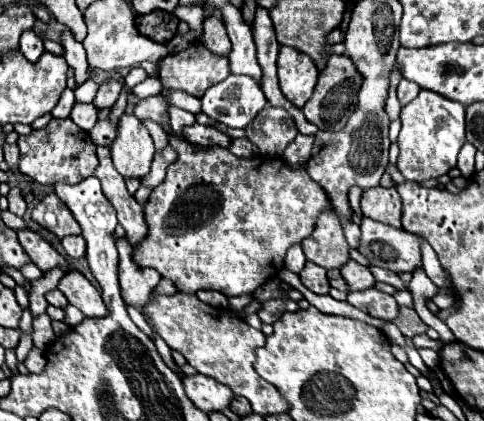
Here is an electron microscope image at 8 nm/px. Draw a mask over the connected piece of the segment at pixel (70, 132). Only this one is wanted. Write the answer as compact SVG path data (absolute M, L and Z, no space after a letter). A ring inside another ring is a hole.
M53 118L45 128L33 130L27 136L19 136L17 146L21 150L21 172L31 176L39 184L77 184L83 178L91 176L97 168L97 156L95 156L95 144L91 142L89 134L77 124L73 124L71 118Z

